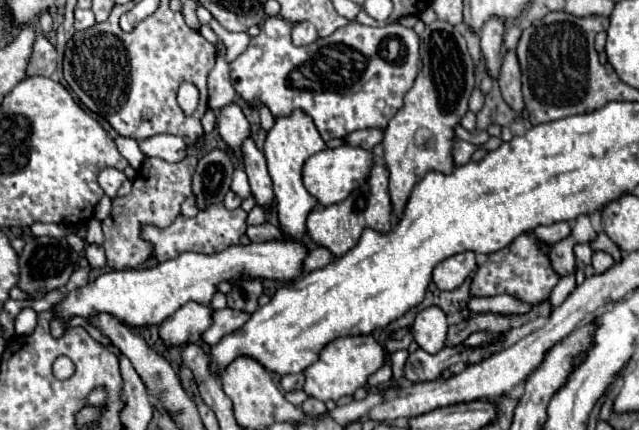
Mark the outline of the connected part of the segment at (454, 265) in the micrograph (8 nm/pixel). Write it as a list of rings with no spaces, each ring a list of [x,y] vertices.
[[[465,251],[465,253],[459,253],[459,255],[447,257],[435,267],[433,283],[439,289],[445,289],[445,291],[457,289],[473,269],[477,269],[473,251]]]

